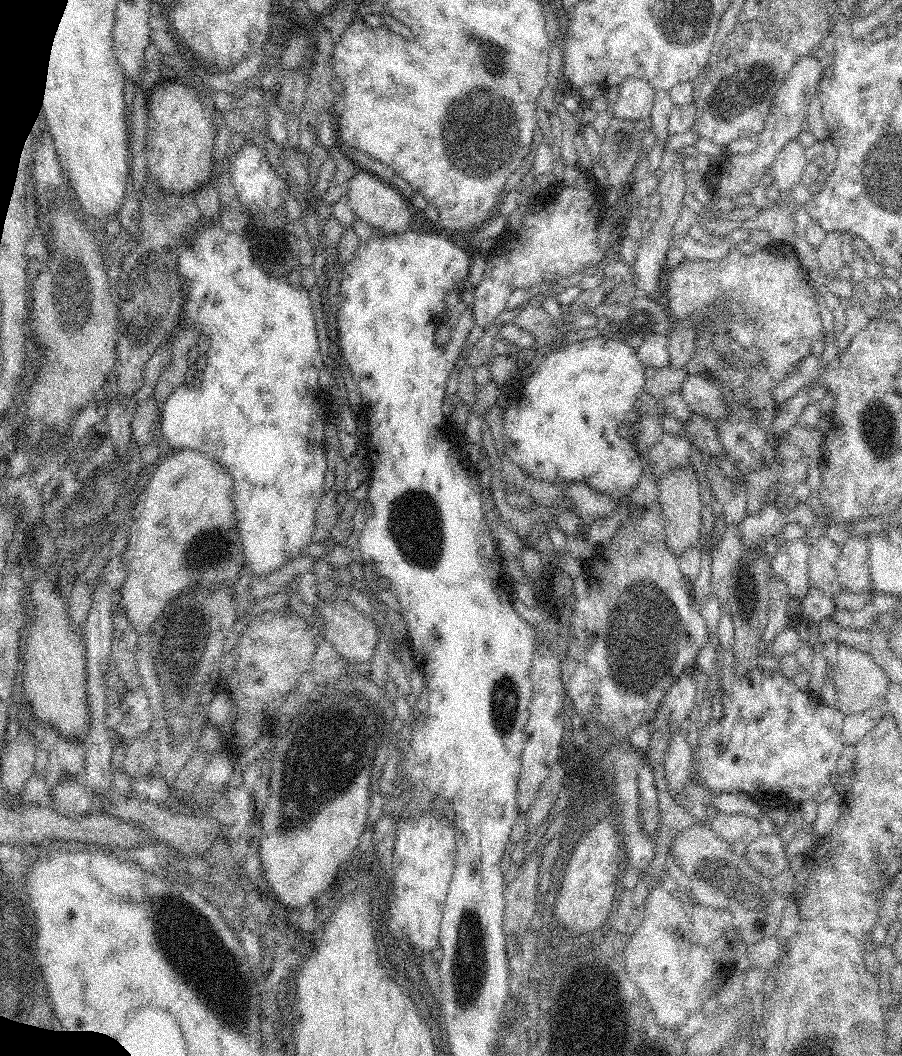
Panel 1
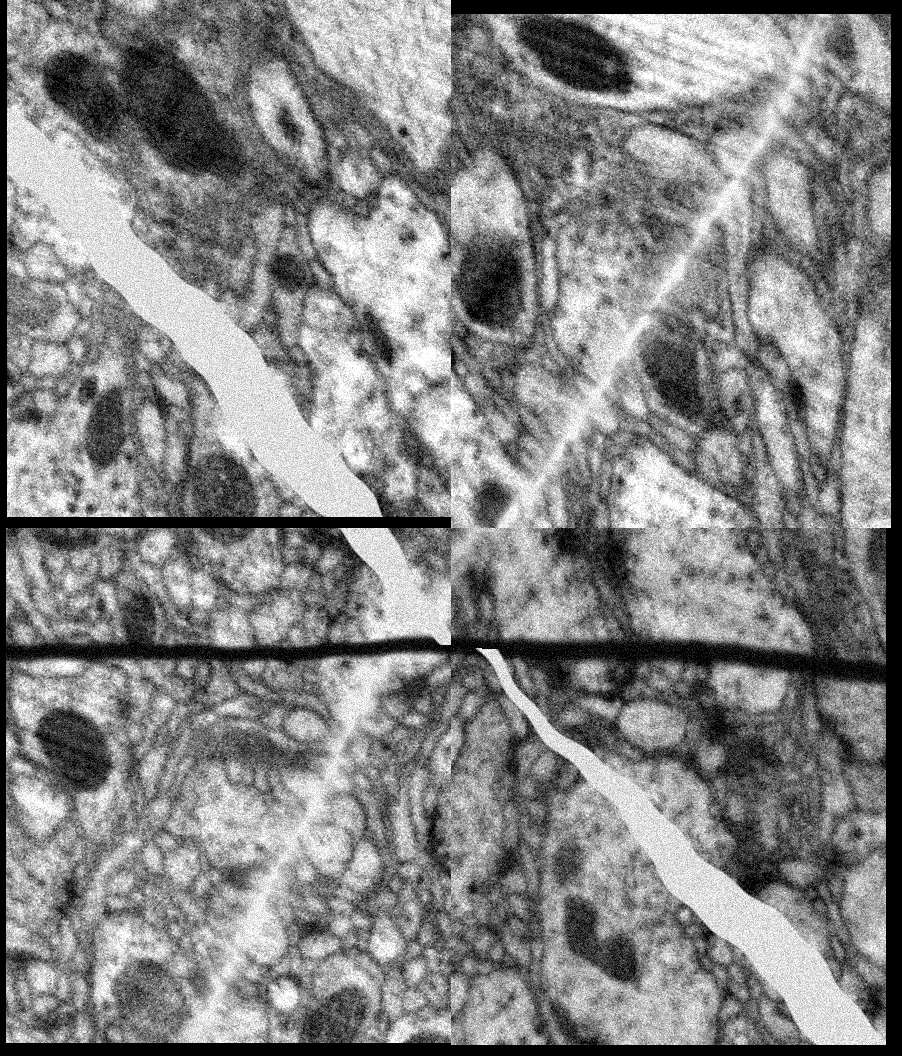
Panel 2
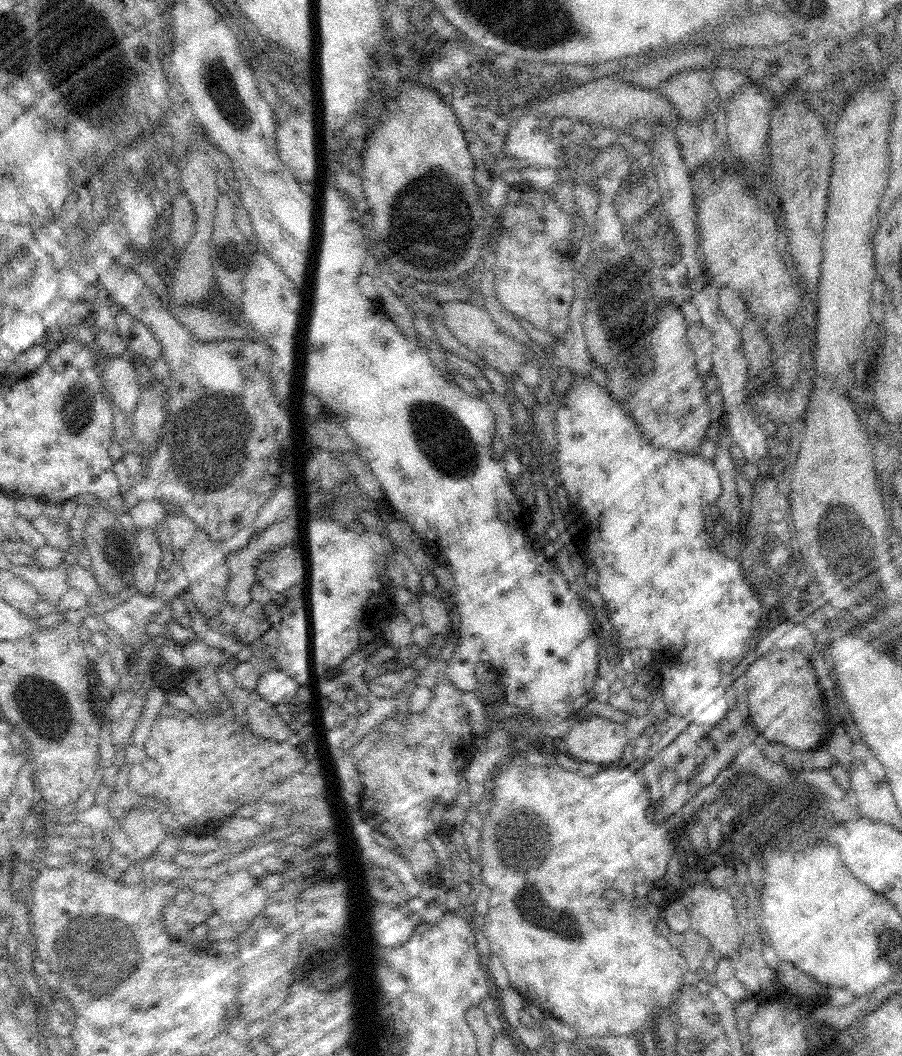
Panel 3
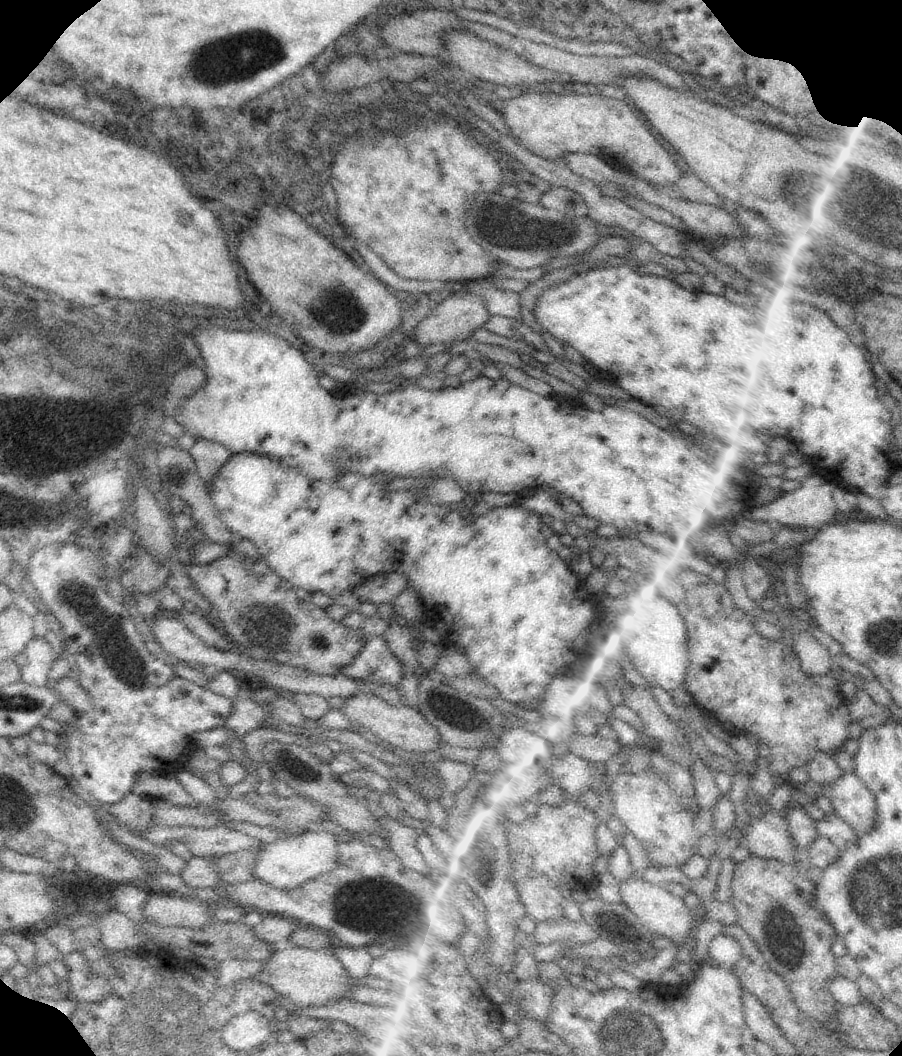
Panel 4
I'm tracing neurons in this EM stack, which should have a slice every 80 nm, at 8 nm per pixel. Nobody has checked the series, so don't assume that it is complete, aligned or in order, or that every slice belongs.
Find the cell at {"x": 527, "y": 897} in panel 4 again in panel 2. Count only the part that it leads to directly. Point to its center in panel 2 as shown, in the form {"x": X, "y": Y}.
{"x": 181, "y": 867}

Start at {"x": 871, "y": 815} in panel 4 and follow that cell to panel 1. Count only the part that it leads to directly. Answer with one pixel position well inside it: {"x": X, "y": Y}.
{"x": 635, "y": 101}

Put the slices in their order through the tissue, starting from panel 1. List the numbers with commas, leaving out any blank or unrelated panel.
1, 3, 2, 4

